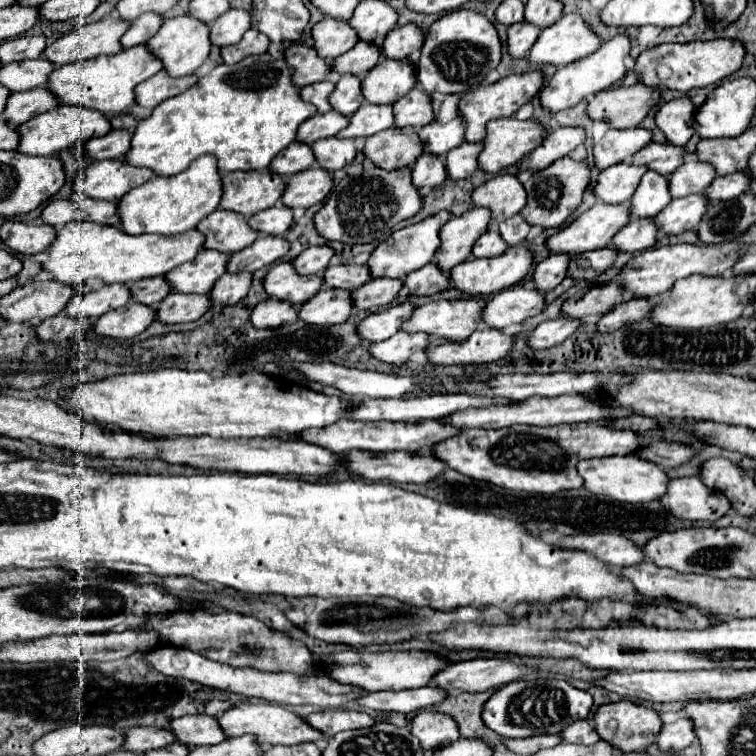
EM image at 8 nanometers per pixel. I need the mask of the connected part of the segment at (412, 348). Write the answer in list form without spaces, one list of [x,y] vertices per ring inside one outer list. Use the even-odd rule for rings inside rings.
[[[399,331],[381,343],[373,343],[369,351],[379,361],[401,365],[413,353],[427,349],[427,341],[431,341],[431,337],[427,337],[427,333],[403,333],[403,331]]]

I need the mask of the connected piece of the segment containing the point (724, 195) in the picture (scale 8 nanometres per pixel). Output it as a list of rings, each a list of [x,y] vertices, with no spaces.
[[[739,171],[739,173],[715,177],[715,181],[707,187],[705,193],[707,199],[715,203],[715,201],[727,201],[731,197],[739,197],[745,191],[747,191],[747,173]]]

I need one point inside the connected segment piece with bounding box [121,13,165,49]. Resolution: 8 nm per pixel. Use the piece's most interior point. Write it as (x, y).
(143, 28)

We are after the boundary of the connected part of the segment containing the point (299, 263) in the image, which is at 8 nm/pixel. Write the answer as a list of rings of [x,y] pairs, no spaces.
[[[327,245],[309,247],[295,259],[293,265],[301,275],[313,275],[313,273],[323,275],[333,257],[335,257],[335,251],[331,247],[327,247]]]

